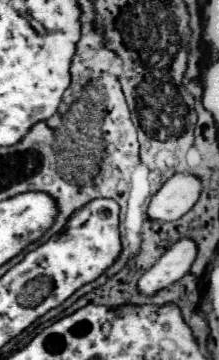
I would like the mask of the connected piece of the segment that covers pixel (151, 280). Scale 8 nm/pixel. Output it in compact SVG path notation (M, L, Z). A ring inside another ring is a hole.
M178 240L174 246L170 246L160 260L146 270L138 280L138 290L144 296L154 296L158 290L178 282L196 260L196 244L192 240Z

